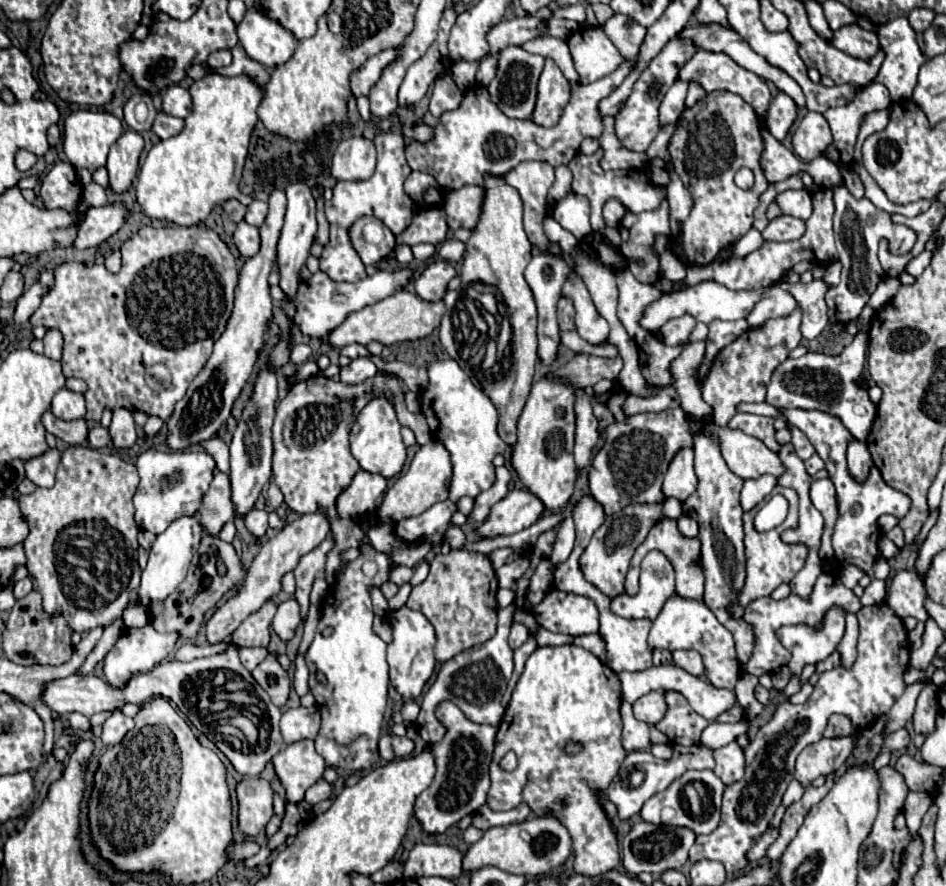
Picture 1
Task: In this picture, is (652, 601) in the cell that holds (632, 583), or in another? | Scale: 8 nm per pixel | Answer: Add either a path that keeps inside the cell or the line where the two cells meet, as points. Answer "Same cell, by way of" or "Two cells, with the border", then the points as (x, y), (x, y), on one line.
Two cells, with the border (625, 592), (630, 597), (638, 593), (640, 590), (641, 563), (650, 551), (658, 550), (664, 553), (674, 566), (676, 594)

